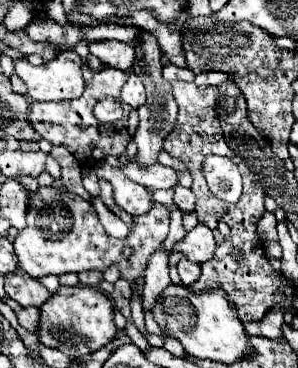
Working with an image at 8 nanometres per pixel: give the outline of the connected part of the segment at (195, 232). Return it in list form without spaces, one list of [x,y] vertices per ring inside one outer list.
[[[198,222],[198,226],[194,226],[180,240],[180,244],[176,244],[172,248],[172,252],[182,252],[190,262],[202,264],[212,258],[214,248],[216,248],[216,240],[214,240],[210,228],[206,228],[206,224],[202,224],[202,222]]]

